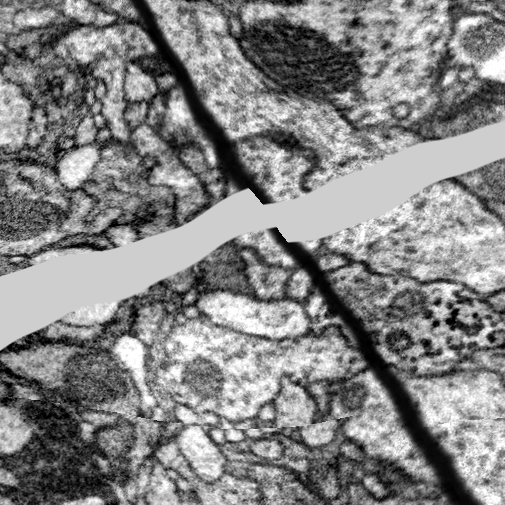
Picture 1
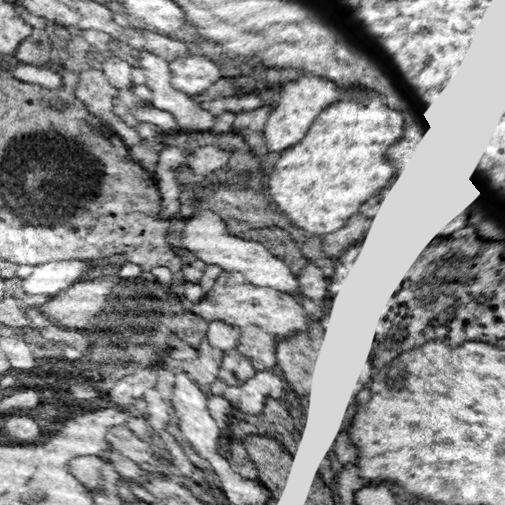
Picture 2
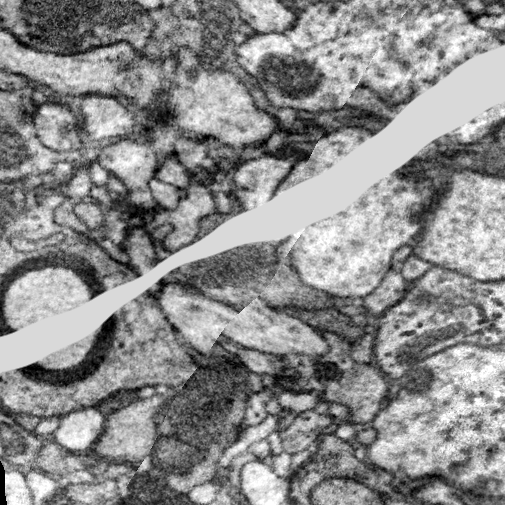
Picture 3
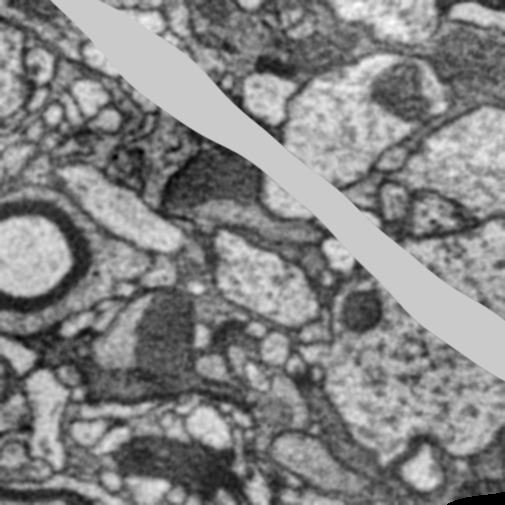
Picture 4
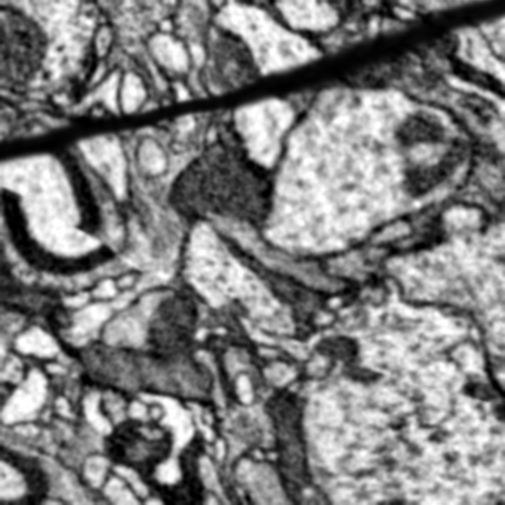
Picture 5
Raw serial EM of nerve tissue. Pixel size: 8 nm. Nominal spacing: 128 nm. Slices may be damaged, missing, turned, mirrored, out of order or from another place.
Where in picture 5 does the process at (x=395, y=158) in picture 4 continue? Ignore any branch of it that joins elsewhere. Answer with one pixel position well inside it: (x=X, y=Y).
(x=399, y=231)

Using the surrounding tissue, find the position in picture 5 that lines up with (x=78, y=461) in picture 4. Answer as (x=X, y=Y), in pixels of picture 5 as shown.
(x=56, y=431)

